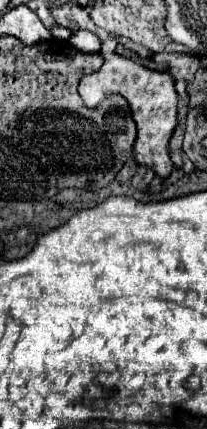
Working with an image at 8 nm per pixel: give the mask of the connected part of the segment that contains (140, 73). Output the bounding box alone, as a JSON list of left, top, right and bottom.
[79,37,177,179]

